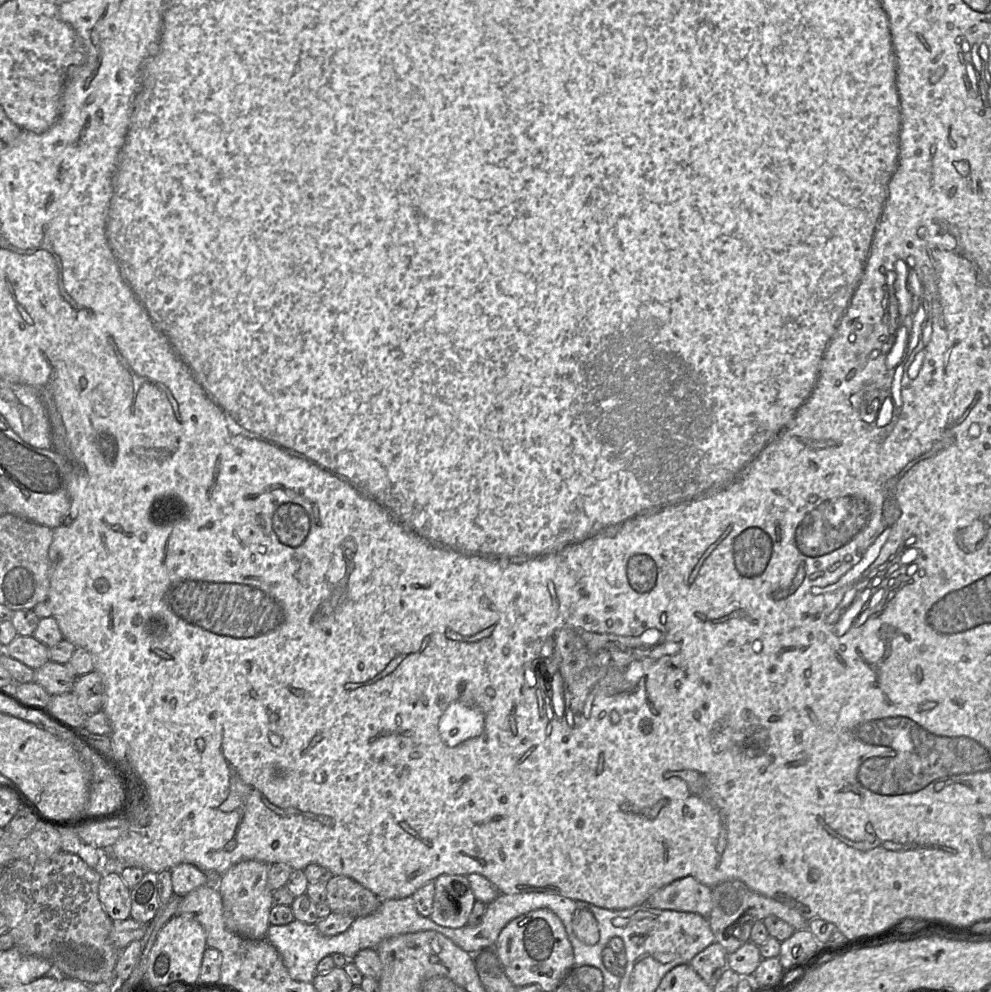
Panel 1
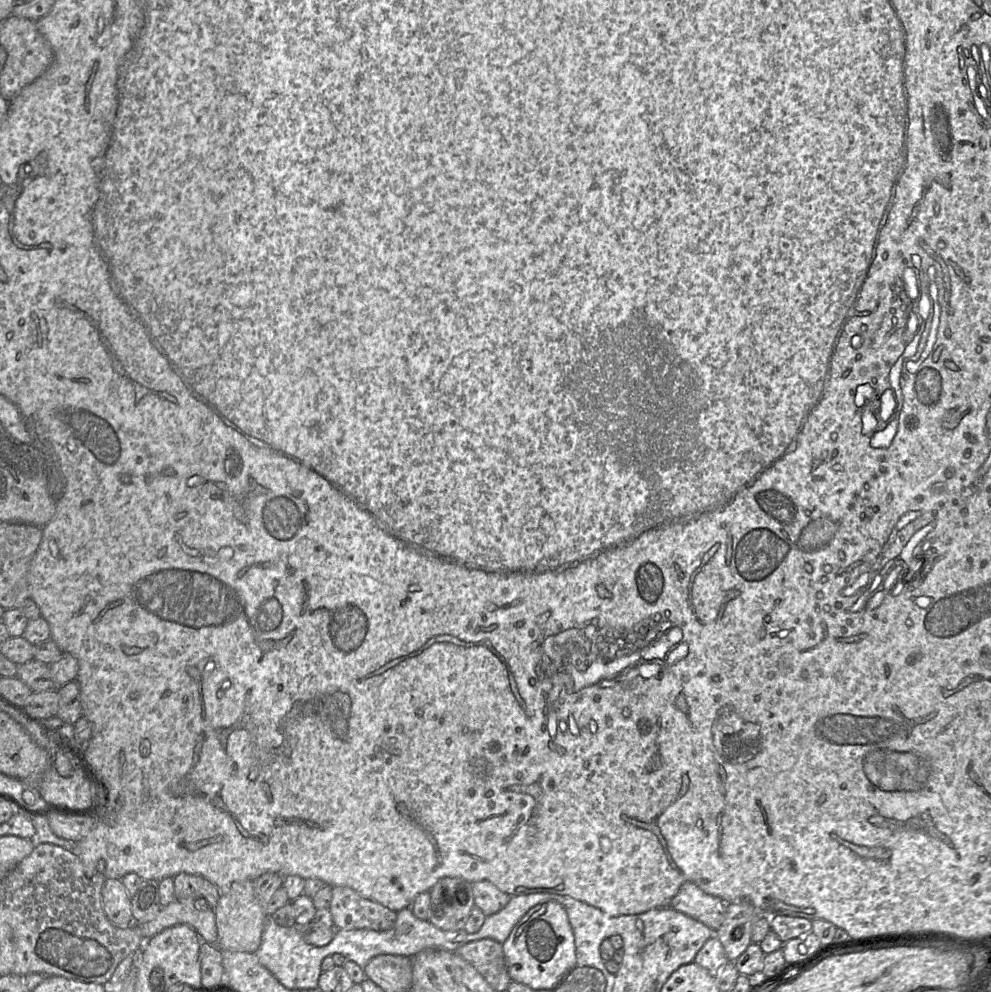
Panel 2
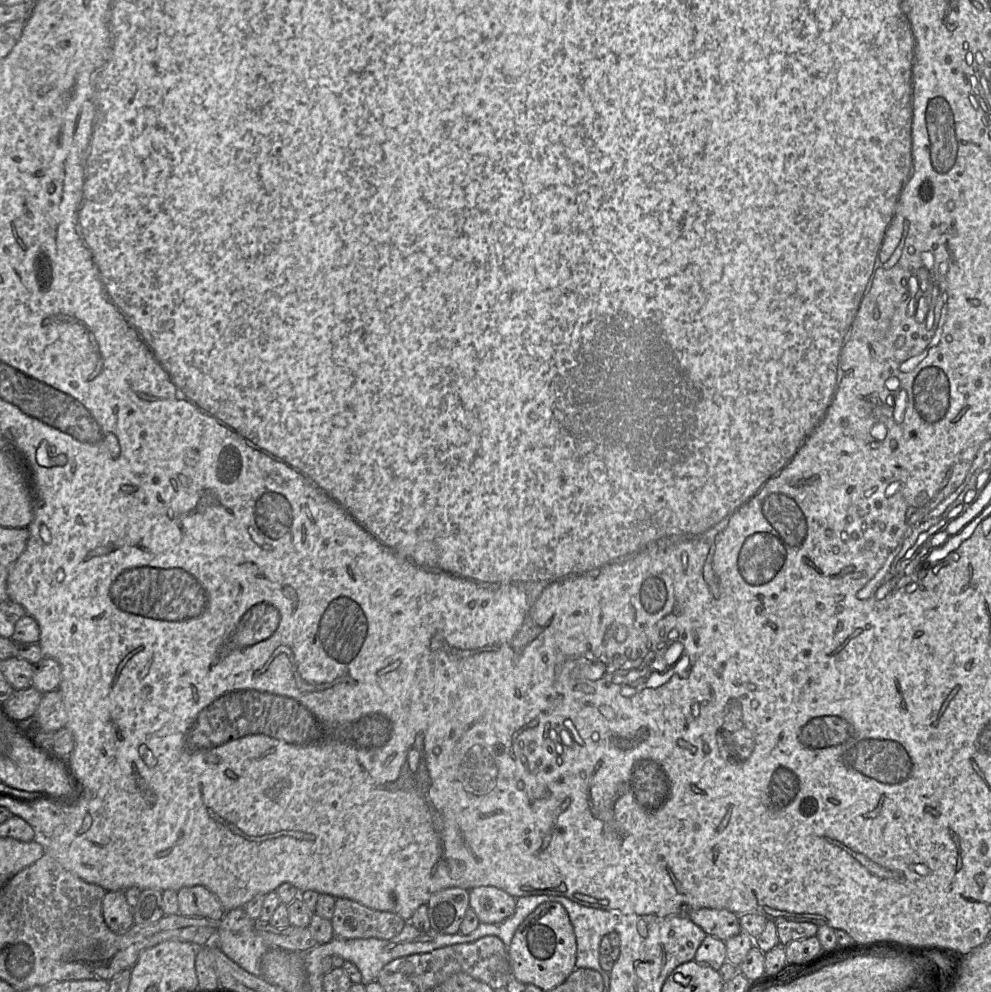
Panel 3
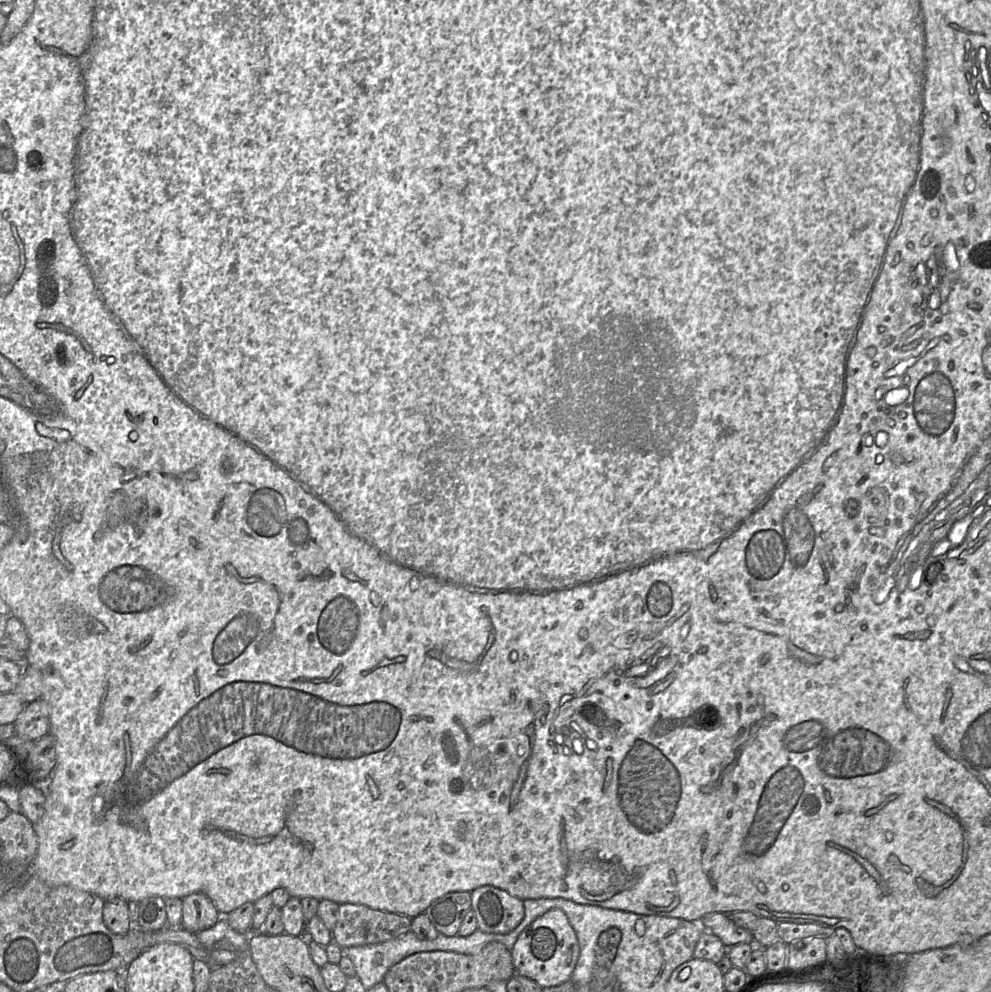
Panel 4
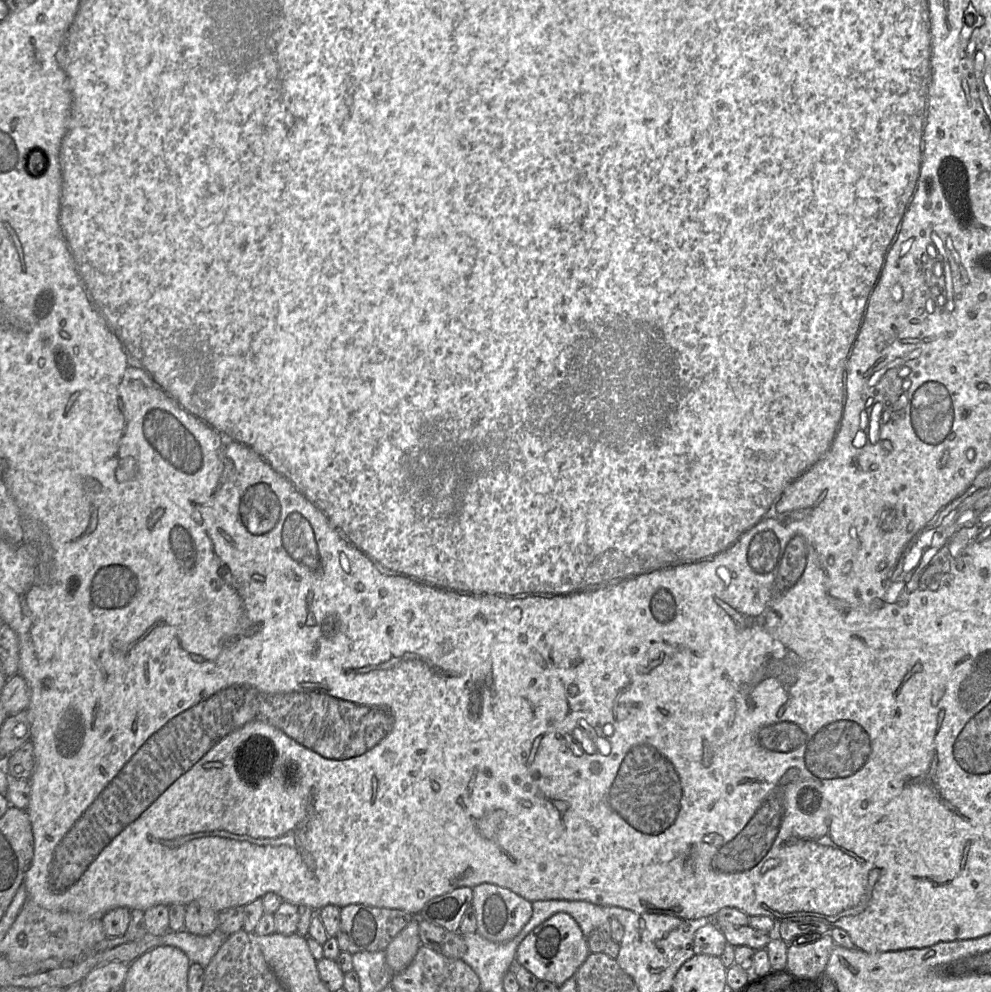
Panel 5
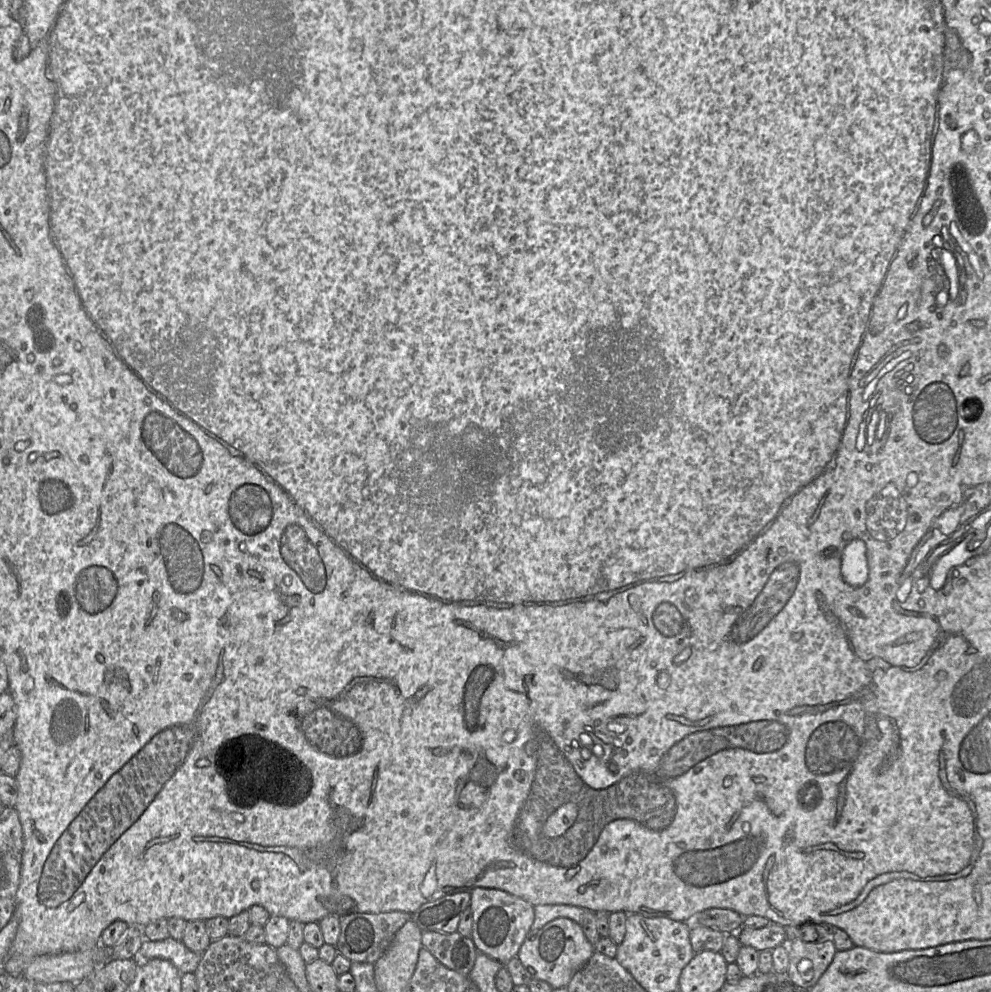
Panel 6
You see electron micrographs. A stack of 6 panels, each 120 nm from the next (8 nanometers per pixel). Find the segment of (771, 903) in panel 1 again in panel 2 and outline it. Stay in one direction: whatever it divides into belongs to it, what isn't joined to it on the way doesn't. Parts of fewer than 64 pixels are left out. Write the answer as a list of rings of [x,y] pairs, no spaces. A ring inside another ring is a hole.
[[[749,901],[727,903],[725,920],[714,935],[722,943],[729,961],[735,961],[752,943],[752,925],[766,913]]]

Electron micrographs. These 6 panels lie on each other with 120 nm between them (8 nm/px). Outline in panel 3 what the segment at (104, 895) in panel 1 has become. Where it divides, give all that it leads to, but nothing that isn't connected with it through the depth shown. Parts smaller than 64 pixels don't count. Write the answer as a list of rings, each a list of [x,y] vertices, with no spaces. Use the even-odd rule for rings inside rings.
[[[108,891],[103,899],[102,913],[105,923],[115,933],[124,934],[134,925],[133,909],[124,891]]]

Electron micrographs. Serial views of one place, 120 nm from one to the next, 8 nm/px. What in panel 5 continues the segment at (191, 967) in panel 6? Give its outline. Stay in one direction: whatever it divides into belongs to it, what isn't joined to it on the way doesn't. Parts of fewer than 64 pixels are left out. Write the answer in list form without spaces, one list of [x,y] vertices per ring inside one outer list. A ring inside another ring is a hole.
[[[182,929],[161,935],[161,945],[179,948],[189,958],[190,965],[197,963],[205,968],[229,936],[218,929],[205,936],[194,935]]]

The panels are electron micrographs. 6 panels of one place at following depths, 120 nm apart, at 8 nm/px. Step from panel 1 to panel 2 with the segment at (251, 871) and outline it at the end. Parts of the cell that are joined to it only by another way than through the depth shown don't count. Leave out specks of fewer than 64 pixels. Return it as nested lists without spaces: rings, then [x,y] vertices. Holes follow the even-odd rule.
[[[246,880],[246,881],[241,881],[241,882],[235,882],[233,883],[230,888],[227,890],[223,891],[221,893],[221,896],[219,898],[219,901],[214,909],[215,912],[215,917],[216,917],[216,926],[217,926],[217,933],[218,933],[218,939],[217,939],[217,944],[212,944],[212,945],[217,945],[221,950],[227,950],[227,951],[236,951],[236,952],[249,952],[249,953],[255,953],[257,949],[261,945],[262,941],[262,934],[264,931],[265,923],[266,923],[266,913],[265,913],[265,906],[263,906],[259,900],[257,899],[255,895],[255,888],[254,888],[254,881],[252,880]]]

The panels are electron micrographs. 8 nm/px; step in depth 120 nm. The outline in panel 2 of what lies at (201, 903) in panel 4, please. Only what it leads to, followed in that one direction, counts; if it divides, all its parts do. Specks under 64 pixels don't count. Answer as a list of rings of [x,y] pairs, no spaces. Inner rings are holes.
[[[180,873],[173,877],[173,880],[175,900],[187,901],[202,898],[212,909],[215,909],[222,892],[209,880],[188,873]]]

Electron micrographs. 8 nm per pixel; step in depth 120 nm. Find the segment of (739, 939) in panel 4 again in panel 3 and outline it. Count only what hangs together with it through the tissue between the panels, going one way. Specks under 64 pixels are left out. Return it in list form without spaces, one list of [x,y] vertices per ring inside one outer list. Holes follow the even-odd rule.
[[[689,909],[685,914],[707,935],[722,941],[726,941],[741,932],[738,915],[726,909]]]

